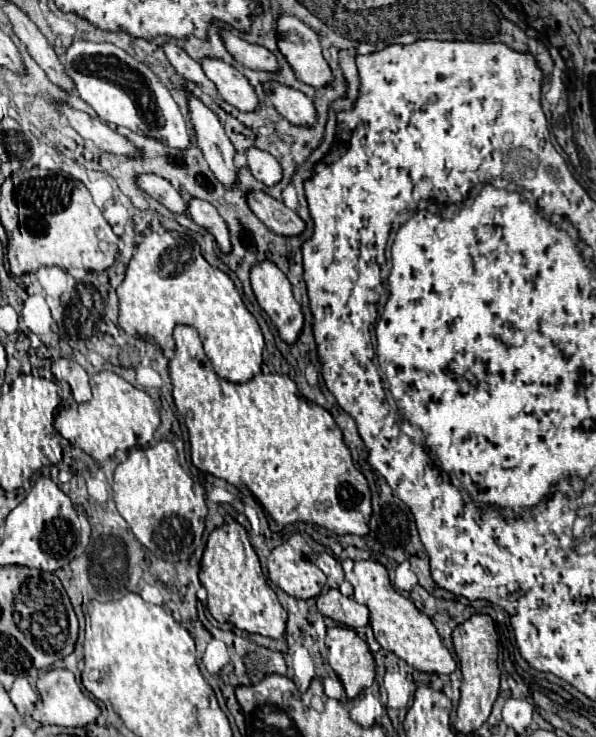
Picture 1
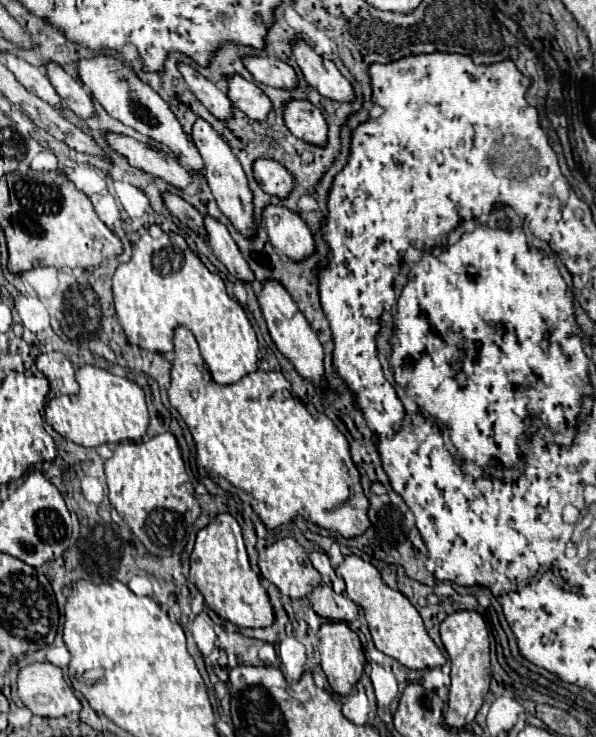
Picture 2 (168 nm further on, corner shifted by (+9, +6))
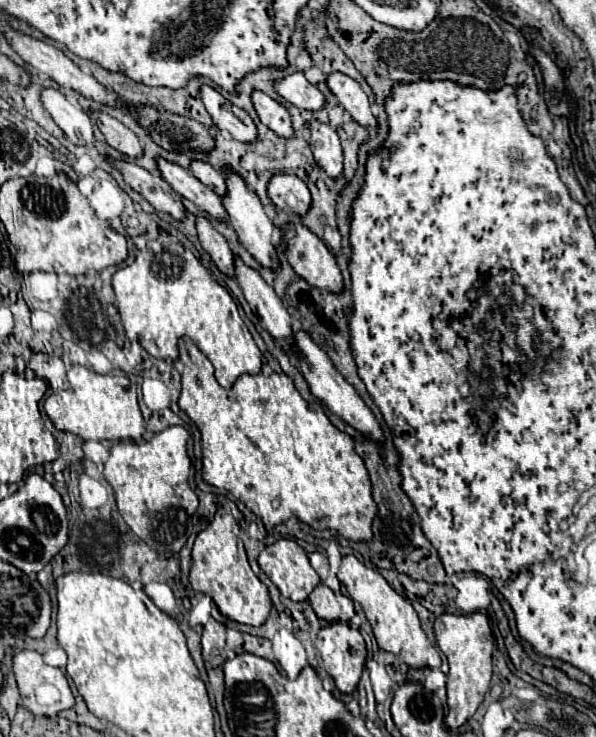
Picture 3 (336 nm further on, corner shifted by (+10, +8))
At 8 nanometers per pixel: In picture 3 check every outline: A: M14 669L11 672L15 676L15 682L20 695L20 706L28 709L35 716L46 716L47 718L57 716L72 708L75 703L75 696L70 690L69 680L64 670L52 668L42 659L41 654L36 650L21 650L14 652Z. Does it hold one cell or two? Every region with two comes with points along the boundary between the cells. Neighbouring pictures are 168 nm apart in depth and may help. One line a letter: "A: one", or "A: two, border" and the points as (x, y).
A: one

